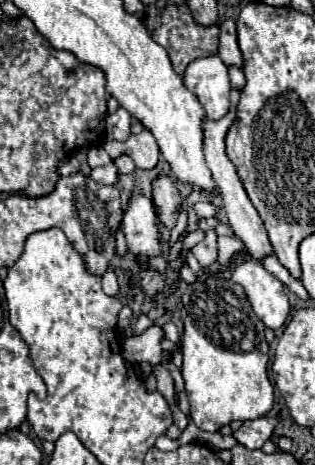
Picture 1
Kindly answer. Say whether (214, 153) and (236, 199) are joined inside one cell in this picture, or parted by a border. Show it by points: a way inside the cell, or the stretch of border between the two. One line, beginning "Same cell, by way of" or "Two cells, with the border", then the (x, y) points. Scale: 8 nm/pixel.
Same cell, by way of (230, 178)

